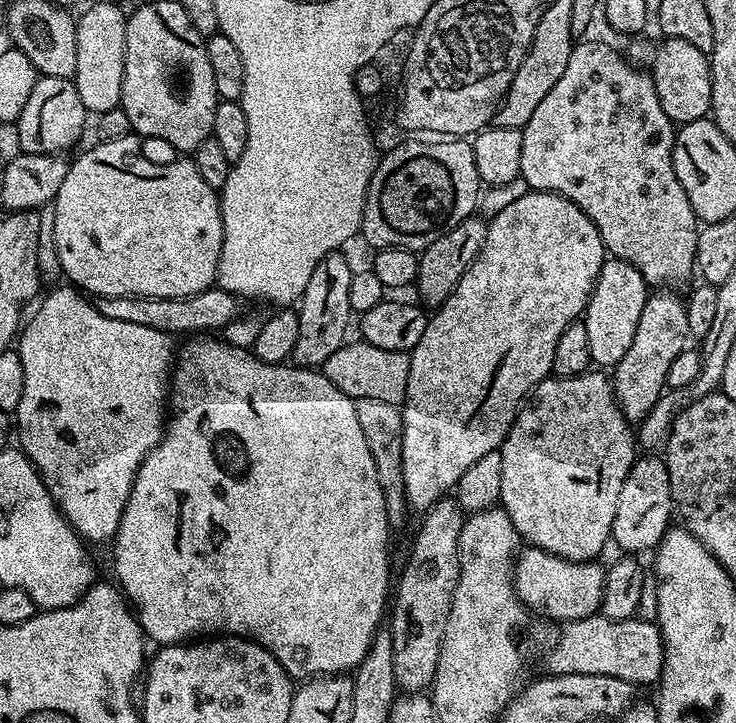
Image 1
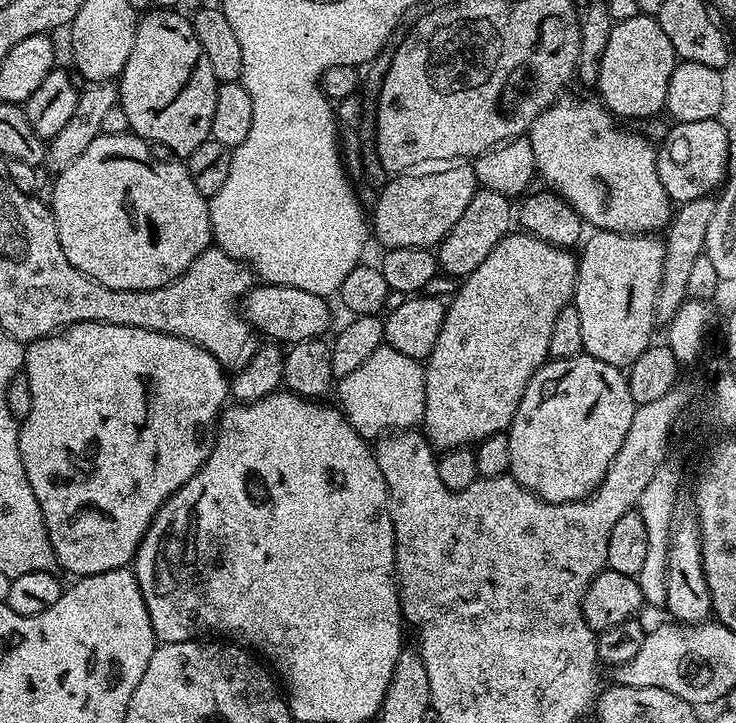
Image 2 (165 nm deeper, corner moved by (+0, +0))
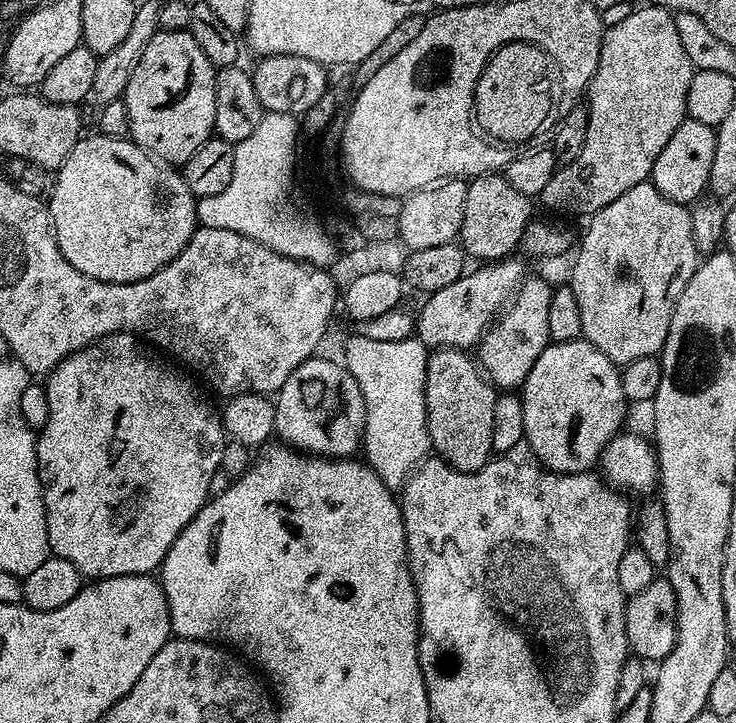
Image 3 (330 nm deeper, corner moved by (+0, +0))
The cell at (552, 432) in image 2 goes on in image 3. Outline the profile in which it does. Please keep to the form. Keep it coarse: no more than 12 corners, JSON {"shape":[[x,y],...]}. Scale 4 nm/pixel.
{"shape":[[583,338],[522,385],[527,447],[589,471],[625,427],[620,373]]}

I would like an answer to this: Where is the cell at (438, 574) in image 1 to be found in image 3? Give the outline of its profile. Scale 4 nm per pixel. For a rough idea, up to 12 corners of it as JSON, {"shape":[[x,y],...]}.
{"shape":[[467,351],[428,357],[435,455],[477,472],[492,451],[497,389]]}

